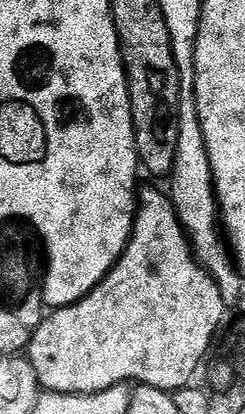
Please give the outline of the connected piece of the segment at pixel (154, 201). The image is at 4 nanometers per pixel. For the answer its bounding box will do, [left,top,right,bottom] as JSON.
[26,185,226,394]

